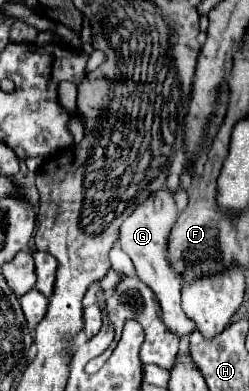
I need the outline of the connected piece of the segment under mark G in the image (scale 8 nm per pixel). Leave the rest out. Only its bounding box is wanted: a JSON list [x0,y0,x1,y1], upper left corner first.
[119,189,195,337]

